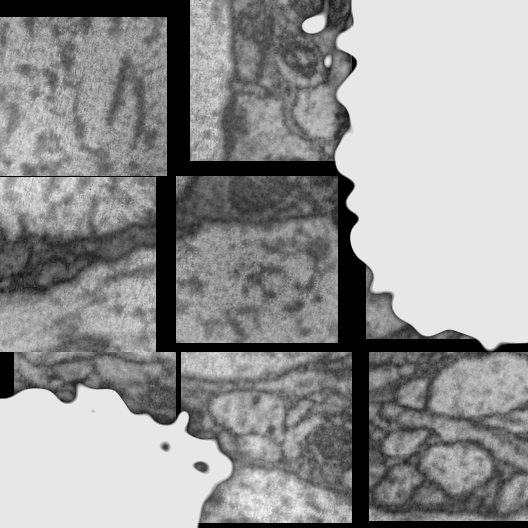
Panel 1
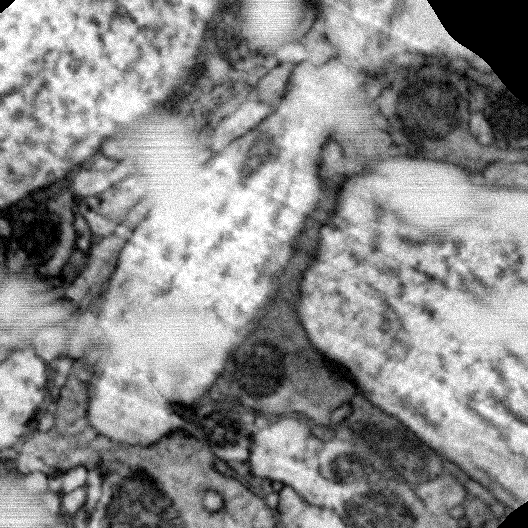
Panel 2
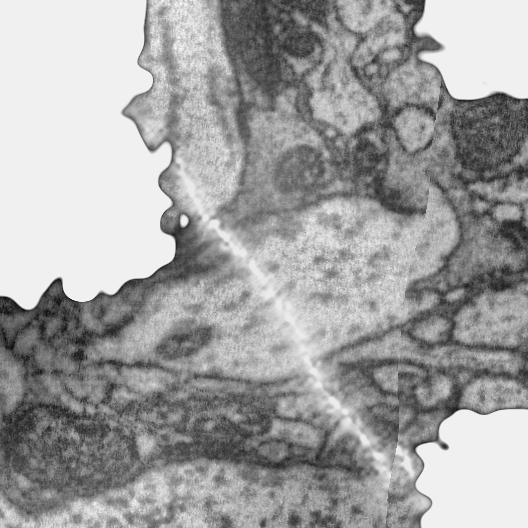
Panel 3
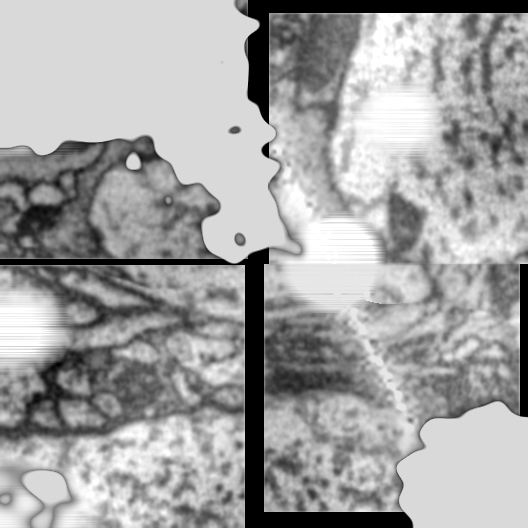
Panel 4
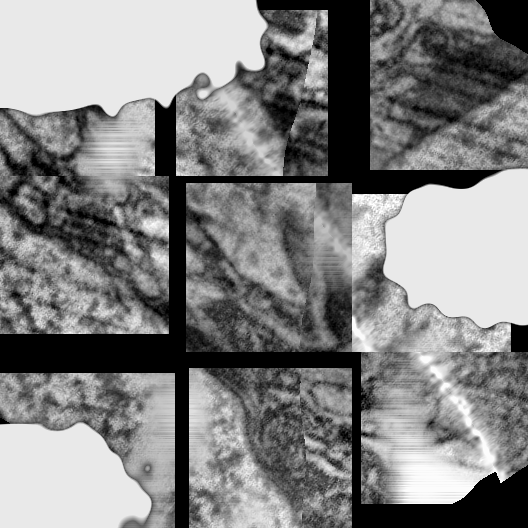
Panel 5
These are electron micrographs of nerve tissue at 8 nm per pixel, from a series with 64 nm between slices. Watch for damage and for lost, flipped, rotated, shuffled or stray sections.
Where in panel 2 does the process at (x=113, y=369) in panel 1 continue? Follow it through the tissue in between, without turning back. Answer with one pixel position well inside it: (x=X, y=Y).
(x=250, y=114)

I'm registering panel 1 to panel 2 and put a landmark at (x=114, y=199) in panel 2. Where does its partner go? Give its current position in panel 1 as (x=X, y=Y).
(x=248, y=415)

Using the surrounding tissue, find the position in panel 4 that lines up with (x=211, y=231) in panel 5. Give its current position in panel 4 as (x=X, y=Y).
(x=210, y=310)

